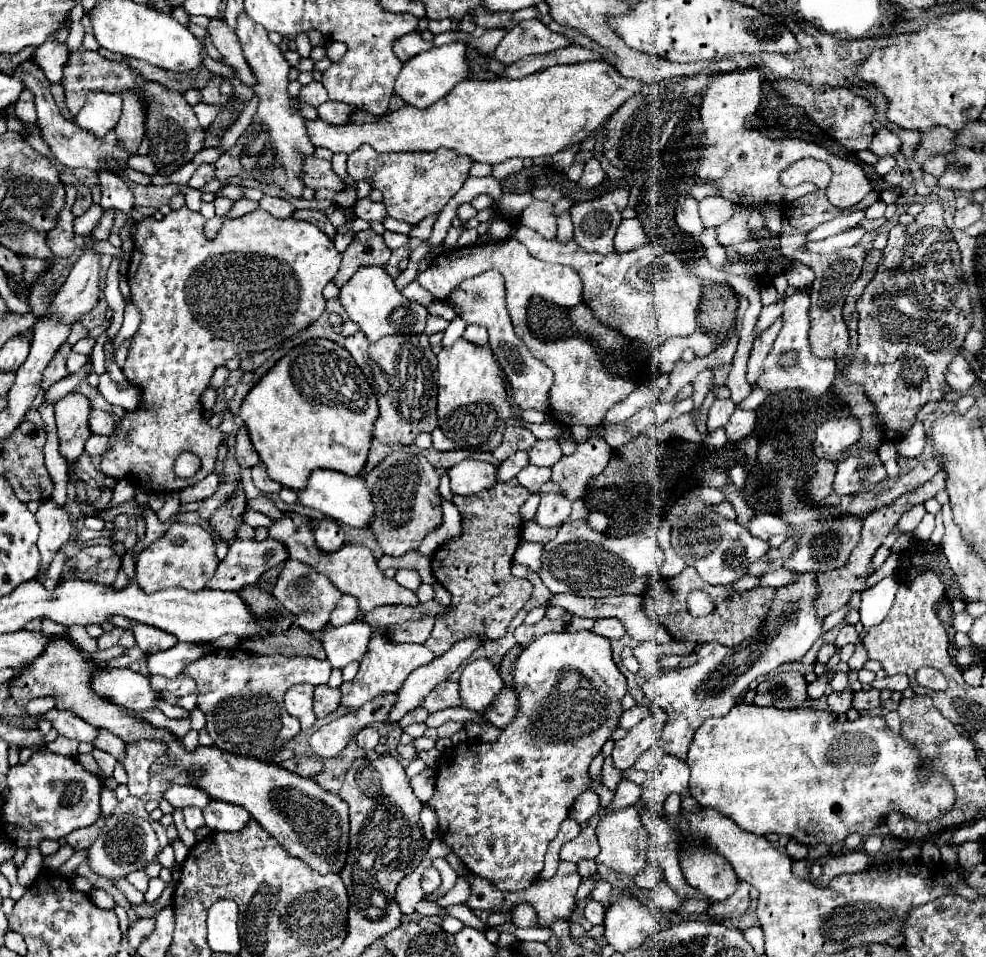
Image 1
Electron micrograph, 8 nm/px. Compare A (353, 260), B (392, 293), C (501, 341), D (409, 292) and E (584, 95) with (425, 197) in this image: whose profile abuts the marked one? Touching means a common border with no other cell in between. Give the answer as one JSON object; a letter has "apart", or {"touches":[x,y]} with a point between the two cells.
{"A":"apart","B":"apart","C":"apart","D":"apart","E":{"touches":[413,151]}}

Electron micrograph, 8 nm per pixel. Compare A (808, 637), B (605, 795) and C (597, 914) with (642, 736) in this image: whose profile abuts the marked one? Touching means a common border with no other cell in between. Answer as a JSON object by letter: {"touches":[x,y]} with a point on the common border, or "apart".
{"A":{"touches":[665,719]},"B":"apart","C":"apart"}

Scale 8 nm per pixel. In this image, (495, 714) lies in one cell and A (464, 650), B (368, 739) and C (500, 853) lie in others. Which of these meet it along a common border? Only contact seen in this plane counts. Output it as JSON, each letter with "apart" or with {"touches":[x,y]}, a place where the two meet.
{"A":"apart","B":"apart","C":{"touches":[516,710]}}

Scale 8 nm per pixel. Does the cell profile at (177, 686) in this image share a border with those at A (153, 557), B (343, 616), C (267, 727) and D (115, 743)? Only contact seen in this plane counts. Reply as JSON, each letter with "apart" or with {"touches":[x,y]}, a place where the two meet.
{"A":"apart","B":"apart","C":{"touches":[196,686]},"D":"apart"}

